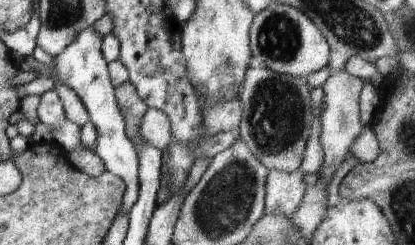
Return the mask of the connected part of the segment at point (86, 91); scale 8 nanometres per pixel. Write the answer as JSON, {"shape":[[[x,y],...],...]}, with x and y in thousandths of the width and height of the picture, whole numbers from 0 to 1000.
{"shape":[[[212,106],[188,139],[183,163],[159,204],[130,233],[130,269],[125,278],[101,269],[72,220],[72,229],[55,241],[46,265],[46,286],[65,298],[87,286],[87,294],[96,294],[104,310],[116,310],[116,318],[120,318],[116,286],[135,286],[135,327],[145,327],[149,343],[173,359],[188,388],[188,400],[212,449],[217,498],[236,531],[236,571],[231,576],[227,620],[246,649],[255,694],[275,710],[275,718],[294,727],[299,751],[304,751],[304,784],[296,792],[296,829],[287,849],[287,865],[308,873],[335,804],[335,661],[333,641],[325,633],[323,588],[304,547],[301,498],[282,429],[275,351],[260,286],[260,253],[255,253],[243,212],[248,159],[251,147],[241,147],[236,131],[227,131],[222,106]]]}

